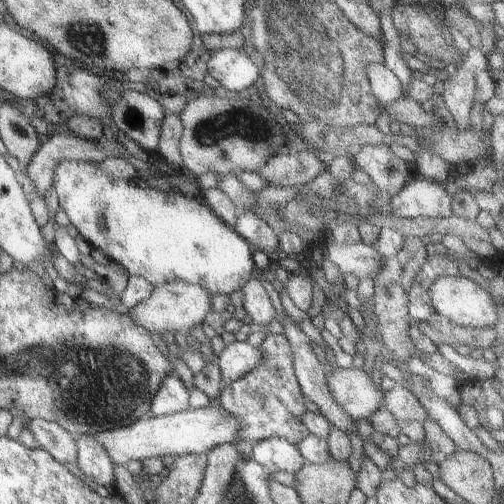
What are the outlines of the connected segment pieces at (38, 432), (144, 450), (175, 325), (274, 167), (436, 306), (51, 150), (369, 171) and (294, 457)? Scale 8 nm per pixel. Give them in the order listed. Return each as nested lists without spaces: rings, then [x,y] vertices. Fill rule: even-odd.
[[[37,418],[23,421],[23,427],[32,433],[37,447],[47,452],[53,460],[63,465],[76,465],[75,437],[60,425]]]
[[[217,406],[194,409],[192,407],[159,417],[147,414],[125,427],[108,429],[93,434],[94,440],[102,446],[115,465],[124,465],[130,461],[142,461],[150,457],[164,455],[183,455],[188,453],[207,453],[222,443],[231,443],[236,438],[238,423],[227,417]]]
[[[184,281],[162,283],[154,287],[145,300],[131,307],[132,312],[129,314],[135,325],[141,326],[150,334],[157,332],[161,336],[164,332],[187,330],[192,325],[201,323],[210,312],[211,299],[212,295],[205,287],[194,283]]]
[[[319,150],[292,151],[291,153],[277,154],[267,160],[266,164],[256,172],[269,185],[285,187],[307,183],[315,176],[319,177],[326,169],[326,165],[318,158]]]
[[[458,275],[455,277],[447,276],[437,278],[427,288],[425,295],[430,308],[433,310],[434,317],[440,317],[447,323],[459,327],[484,328],[493,326],[496,321],[496,308],[489,294],[487,294],[487,292],[485,292],[483,288],[473,283],[471,280],[464,278],[463,276]]]
[[[69,132],[66,134],[55,134],[55,136],[49,136],[47,142],[41,143],[36,149],[31,161],[25,168],[25,175],[32,180],[34,190],[37,190],[39,194],[43,194],[46,189],[51,187],[54,180],[54,171],[58,163],[62,161],[100,162],[108,157],[118,157],[122,153],[127,154],[125,148],[110,141],[109,135],[106,133],[93,143],[83,141]]]
[[[366,145],[350,157],[353,166],[359,167],[370,179],[370,184],[383,192],[386,198],[394,196],[406,184],[409,179],[407,164],[402,162],[391,152],[387,145]]]
[[[270,437],[253,444],[251,455],[252,460],[263,468],[265,475],[271,475],[276,471],[297,473],[304,464],[296,446],[280,437]]]

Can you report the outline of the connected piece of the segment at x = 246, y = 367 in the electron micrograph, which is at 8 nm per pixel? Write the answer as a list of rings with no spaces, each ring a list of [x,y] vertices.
[[[234,341],[225,345],[216,358],[217,366],[221,371],[221,378],[225,384],[234,382],[260,366],[262,355],[257,348],[253,348],[246,341]]]

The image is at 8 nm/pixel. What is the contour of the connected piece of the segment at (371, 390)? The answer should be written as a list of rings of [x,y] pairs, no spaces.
[[[336,366],[331,374],[324,376],[324,386],[332,402],[335,402],[335,405],[353,421],[369,418],[379,406],[384,404],[381,392],[373,386],[370,376],[366,376],[361,368],[340,369]]]

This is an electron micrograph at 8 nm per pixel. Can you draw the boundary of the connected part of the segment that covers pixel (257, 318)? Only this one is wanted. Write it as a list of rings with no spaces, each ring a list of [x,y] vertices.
[[[255,272],[249,280],[242,285],[243,310],[251,323],[267,324],[275,319],[275,313],[271,306],[263,286],[260,284],[259,276]]]

